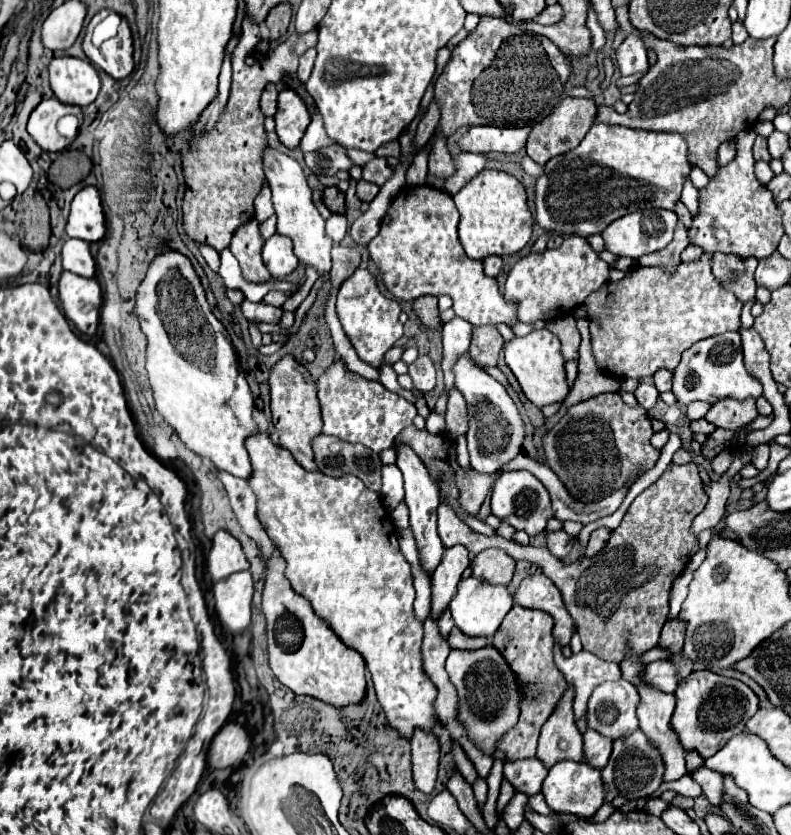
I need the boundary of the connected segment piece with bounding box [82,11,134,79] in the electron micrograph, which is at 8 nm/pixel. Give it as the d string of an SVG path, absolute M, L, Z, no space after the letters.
M104 11L98 13L86 31L86 37L82 41L82 49L86 53L86 57L100 69L104 69L110 77L114 79L124 79L132 73L134 69L134 61L132 61L132 33L126 21L120 23L118 35L114 39L108 39L104 43L100 43L98 47L92 43L92 27L104 17Z

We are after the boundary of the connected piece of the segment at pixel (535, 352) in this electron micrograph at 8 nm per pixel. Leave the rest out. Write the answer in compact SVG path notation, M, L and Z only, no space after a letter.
M548 329L532 331L532 333L524 335L524 337L514 337L510 343L504 345L504 357L506 357L508 367L516 375L522 391L526 393L526 397L534 405L538 405L538 407L552 405L552 403L564 401L566 395L570 393L568 383L566 383L564 359L560 355L560 341Z

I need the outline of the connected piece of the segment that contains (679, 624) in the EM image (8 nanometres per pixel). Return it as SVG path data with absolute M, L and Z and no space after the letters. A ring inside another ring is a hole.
M668 621L664 625L664 629L662 629L658 647L670 651L672 657L680 655L682 653L682 645L684 645L684 629L686 629L684 621Z

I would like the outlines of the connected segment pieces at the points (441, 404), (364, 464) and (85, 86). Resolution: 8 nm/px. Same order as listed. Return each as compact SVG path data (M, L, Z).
M454 317L452 321L444 323L442 329L443 358L442 370L444 374L445 390L437 400L434 411L445 413L448 401L448 391L455 386L455 377L452 367L458 358L458 353L466 351L472 341L472 325L466 323L466 319Z
M316 435L312 441L316 465L326 475L354 473L372 491L380 491L382 461L378 453L362 445L352 445L330 435Z
M70 55L56 57L48 65L48 73L54 97L62 103L86 107L100 91L98 71L88 61Z

